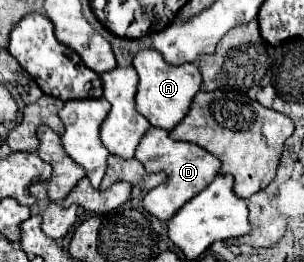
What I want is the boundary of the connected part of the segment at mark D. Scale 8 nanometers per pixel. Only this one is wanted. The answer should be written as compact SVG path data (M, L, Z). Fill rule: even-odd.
M154 127L148 131L148 135L142 137L142 143L138 145L136 151L136 159L142 161L146 171L164 171L168 175L168 179L162 185L154 187L142 201L144 209L162 221L168 221L170 215L174 215L184 207L184 203L188 203L202 189L206 189L220 171L220 161L214 155L210 155L206 149L194 143L174 141L168 137L164 129L154 129Z

